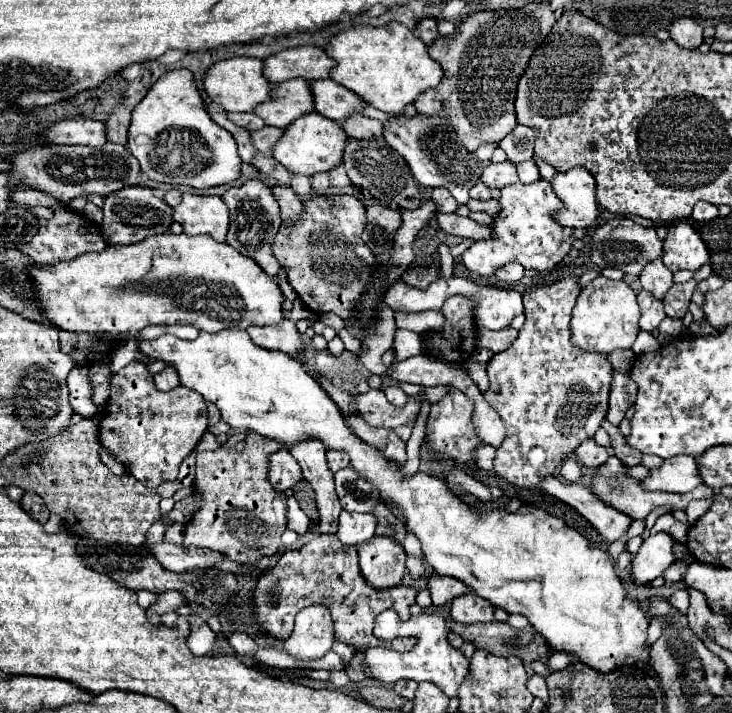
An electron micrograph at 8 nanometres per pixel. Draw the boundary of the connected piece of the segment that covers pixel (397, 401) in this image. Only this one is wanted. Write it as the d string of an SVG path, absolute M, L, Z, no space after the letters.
M397 385L387 387L387 389L385 389L385 395L387 395L389 403L391 403L391 405L395 405L395 407L403 407L403 405L407 403L407 395L405 395L405 393L403 393L403 389L401 389L401 387L397 387Z

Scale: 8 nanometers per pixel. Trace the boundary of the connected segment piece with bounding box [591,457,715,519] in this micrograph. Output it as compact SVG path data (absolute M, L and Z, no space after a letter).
M611 457L607 459L607 463L603 467L599 467L595 471L595 477L593 477L593 483L591 483L591 489L611 507L615 507L617 511L629 515L631 519L645 519L655 507L659 505L669 505L671 509L685 509L689 501L693 499L707 499L711 495L715 495L715 489L707 487L707 485L699 485L697 489L689 491L689 493L667 493L667 491L643 491L639 487L639 481L629 477L627 473L627 467L617 459L617 457Z

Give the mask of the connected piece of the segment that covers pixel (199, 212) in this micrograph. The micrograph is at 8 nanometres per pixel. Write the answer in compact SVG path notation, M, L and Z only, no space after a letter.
M185 193L173 209L173 219L183 225L187 235L211 235L215 241L225 241L229 211L221 197Z

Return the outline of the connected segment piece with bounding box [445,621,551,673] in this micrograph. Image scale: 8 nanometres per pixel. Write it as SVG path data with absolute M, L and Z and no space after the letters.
M447 621L447 631L457 633L465 641L471 641L475 649L485 649L493 655L515 655L525 661L525 669L531 671L531 661L551 655L551 649L539 635L533 633L531 627L519 631L511 629L507 623L483 623L483 625L461 625L455 621Z

